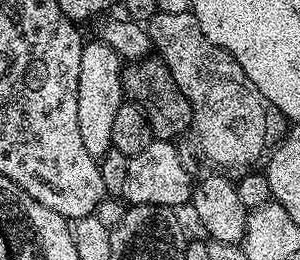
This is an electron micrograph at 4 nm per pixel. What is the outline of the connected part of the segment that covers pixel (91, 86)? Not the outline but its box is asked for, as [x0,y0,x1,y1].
[79,41,123,161]

